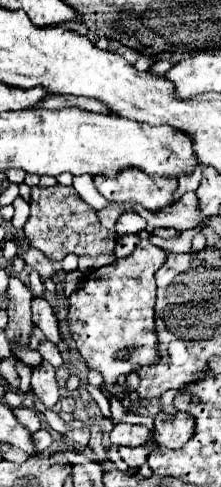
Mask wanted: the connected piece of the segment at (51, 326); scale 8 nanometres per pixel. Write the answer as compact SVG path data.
M35 298L31 304L31 314L33 314L33 322L41 328L41 332L53 342L59 344L61 342L61 334L59 334L59 320L53 312L53 306L43 300L43 298Z

